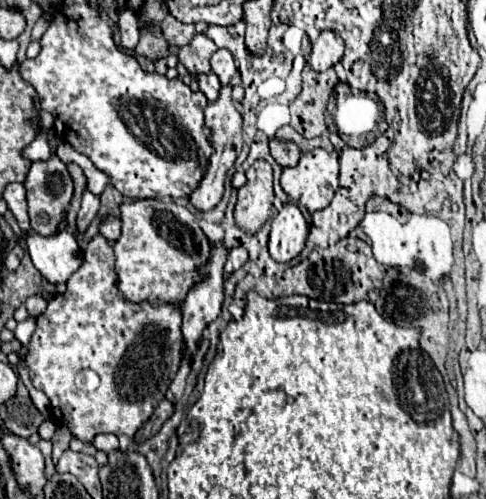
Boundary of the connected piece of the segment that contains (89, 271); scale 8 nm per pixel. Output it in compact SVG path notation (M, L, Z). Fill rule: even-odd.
M95 236L85 254L83 254L83 264L81 268L69 278L67 282L67 292L65 294L57 294L49 306L47 306L47 312L41 314L37 318L37 328L31 336L31 342L27 344L27 354L25 354L25 368L29 370L29 378L33 382L33 386L41 392L45 392L45 396L49 398L51 402L51 418L57 426L67 426L71 430L71 434L75 438L79 438L81 442L93 442L93 438L97 434L105 434L105 432L111 432L111 434L123 434L123 436L129 436L133 438L133 434L139 430L139 426L143 422L147 422L147 418L153 414L155 406L165 398L165 392L171 384L171 380L175 378L177 370L179 370L179 362L181 362L181 350L183 350L183 336L181 336L181 306L175 304L175 306L157 306L153 308L149 302L141 302L141 304L133 304L129 300L123 298L123 294L117 290L117 274L115 274L115 254L113 254L113 244L107 242L103 236Z

